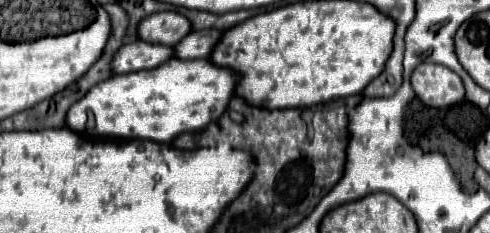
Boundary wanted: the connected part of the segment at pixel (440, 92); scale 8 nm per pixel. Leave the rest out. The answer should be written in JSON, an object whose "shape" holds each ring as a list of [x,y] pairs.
{"shape":[[[420,64],[412,72],[412,88],[430,108],[450,108],[466,98],[462,78],[442,64]]]}

